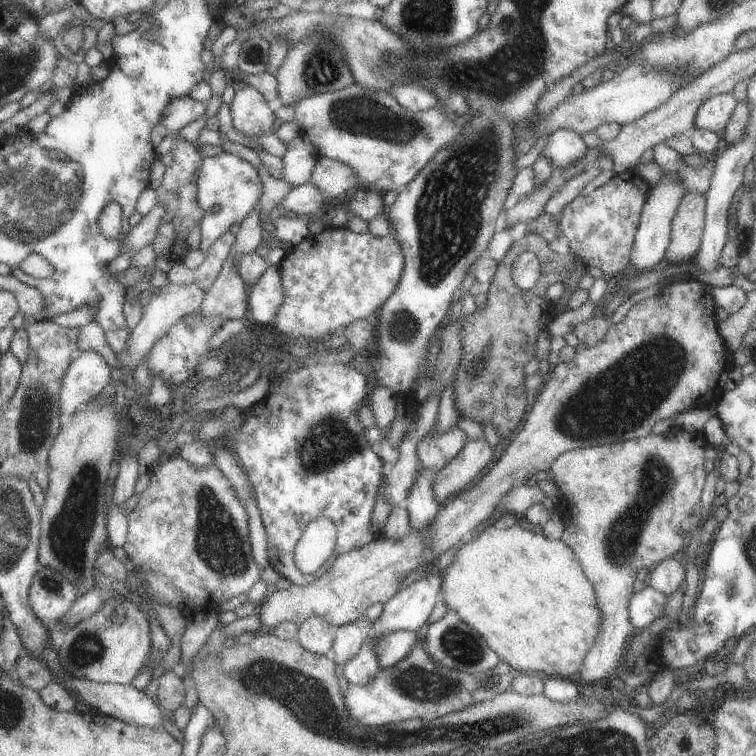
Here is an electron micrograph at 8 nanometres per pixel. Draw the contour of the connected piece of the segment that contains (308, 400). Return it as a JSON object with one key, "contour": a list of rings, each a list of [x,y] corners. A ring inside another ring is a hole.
{"contour":[[[341,358],[339,364],[319,364],[313,368],[289,370],[269,380],[269,390],[257,404],[243,410],[237,408],[241,418],[239,426],[233,428],[233,434],[225,432],[219,438],[223,450],[229,450],[233,454],[237,466],[243,470],[255,492],[255,504],[267,536],[269,568],[275,570],[281,578],[287,578],[291,586],[309,586],[333,566],[333,560],[337,556],[369,544],[375,536],[371,530],[371,512],[387,466],[381,462],[377,450],[369,446],[365,438],[365,428],[357,420],[357,412],[369,402],[369,396],[367,400],[365,396],[367,380],[363,378],[359,364],[355,364],[351,358]],[[305,382],[309,386],[301,388],[301,384]],[[315,516],[327,516],[335,522],[337,540],[333,554],[325,560],[325,564],[321,564],[315,574],[303,576],[291,562],[291,550],[301,536],[305,522]]]}

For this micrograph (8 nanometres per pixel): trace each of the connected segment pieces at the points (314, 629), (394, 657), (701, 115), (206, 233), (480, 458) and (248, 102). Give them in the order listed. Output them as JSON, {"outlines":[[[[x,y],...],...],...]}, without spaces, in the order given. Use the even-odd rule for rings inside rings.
{"outlines":[[[[309,616],[301,624],[297,624],[295,640],[305,650],[325,656],[331,652],[331,646],[335,640],[335,630],[337,630],[337,626],[329,624],[321,616]]],[[[399,630],[399,632],[393,632],[393,634],[385,634],[377,644],[379,666],[389,668],[389,666],[397,664],[401,658],[405,658],[409,654],[409,650],[415,644],[419,644],[415,632]]],[[[717,94],[705,100],[695,118],[693,118],[693,128],[697,130],[709,130],[713,134],[721,134],[721,130],[727,126],[733,110],[735,110],[735,96],[729,94]]],[[[217,154],[217,156],[205,156],[197,168],[195,178],[195,204],[203,212],[201,214],[201,244],[199,250],[209,250],[211,244],[221,238],[231,224],[237,224],[261,198],[263,186],[261,180],[251,164],[245,160],[233,156],[233,154]]],[[[485,436],[467,440],[467,444],[461,448],[461,452],[437,472],[435,478],[435,500],[443,504],[447,498],[459,494],[467,486],[471,486],[471,480],[477,480],[477,476],[487,470],[487,466],[493,460],[493,450],[487,444]]],[[[239,86],[229,102],[231,110],[231,124],[235,132],[241,132],[247,138],[261,138],[265,130],[273,128],[273,104],[267,104],[257,90],[251,86]]]]}

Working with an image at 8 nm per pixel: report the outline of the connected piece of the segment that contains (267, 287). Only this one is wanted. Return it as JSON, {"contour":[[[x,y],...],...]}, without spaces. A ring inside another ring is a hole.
{"contour":[[[271,266],[263,272],[263,276],[253,284],[247,294],[247,310],[253,316],[255,324],[259,326],[273,326],[273,320],[283,304],[285,292],[281,284],[281,270],[279,266]]]}

